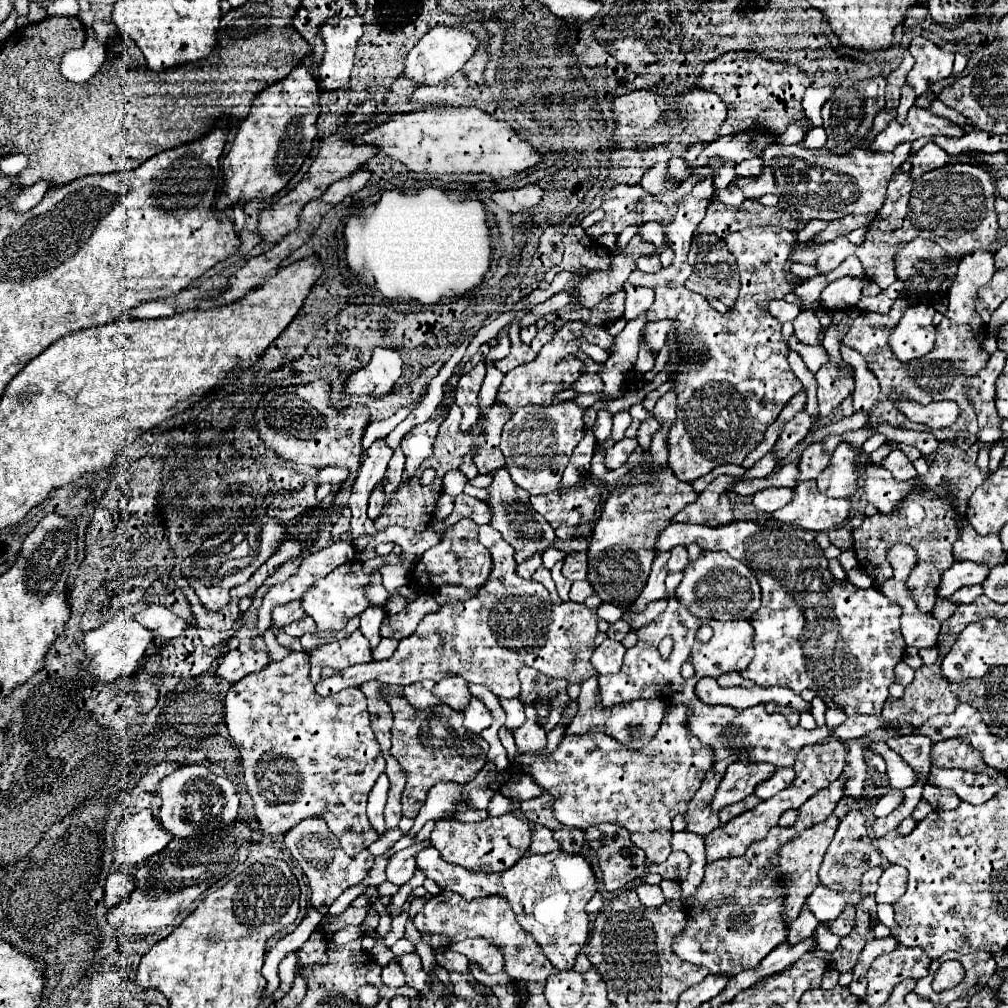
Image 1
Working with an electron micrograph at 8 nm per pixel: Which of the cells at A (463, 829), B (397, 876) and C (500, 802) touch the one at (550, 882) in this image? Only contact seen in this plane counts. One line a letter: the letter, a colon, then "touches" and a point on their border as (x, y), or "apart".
A: touches (470, 869)
B: touches (418, 852)
C: apart

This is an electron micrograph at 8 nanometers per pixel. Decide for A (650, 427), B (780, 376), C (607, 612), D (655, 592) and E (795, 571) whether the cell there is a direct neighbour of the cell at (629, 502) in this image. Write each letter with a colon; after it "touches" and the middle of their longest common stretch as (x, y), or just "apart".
A: touches (643, 448)
B: touches (676, 476)
C: touches (613, 604)
D: touches (647, 579)
E: touches (659, 535)

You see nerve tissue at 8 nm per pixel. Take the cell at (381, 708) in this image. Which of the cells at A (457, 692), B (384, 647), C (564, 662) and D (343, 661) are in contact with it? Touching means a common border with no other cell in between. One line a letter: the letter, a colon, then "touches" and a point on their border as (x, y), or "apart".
A: apart
B: apart
C: touches (376, 680)
D: apart

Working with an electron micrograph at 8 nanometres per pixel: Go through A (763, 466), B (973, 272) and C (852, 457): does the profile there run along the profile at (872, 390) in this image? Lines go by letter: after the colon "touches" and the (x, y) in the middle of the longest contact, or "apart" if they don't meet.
A: apart
B: touches (868, 370)
C: apart

